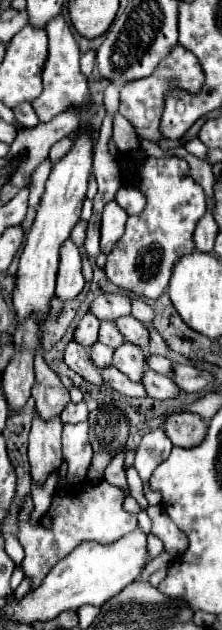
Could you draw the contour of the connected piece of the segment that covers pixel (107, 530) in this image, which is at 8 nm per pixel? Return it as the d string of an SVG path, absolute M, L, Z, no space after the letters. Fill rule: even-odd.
M94 481L94 483L84 483L80 489L70 491L70 493L54 493L52 495L52 505L46 511L50 517L50 527L42 525L40 521L30 523L30 513L34 511L34 503L30 497L26 497L24 505L18 509L18 541L26 551L26 557L22 561L22 571L30 579L30 589L36 589L46 573L60 561L64 559L76 545L84 541L96 541L96 543L112 543L120 539L122 535L134 531L138 527L138 517L134 513L124 511L124 493L106 483L106 481Z

